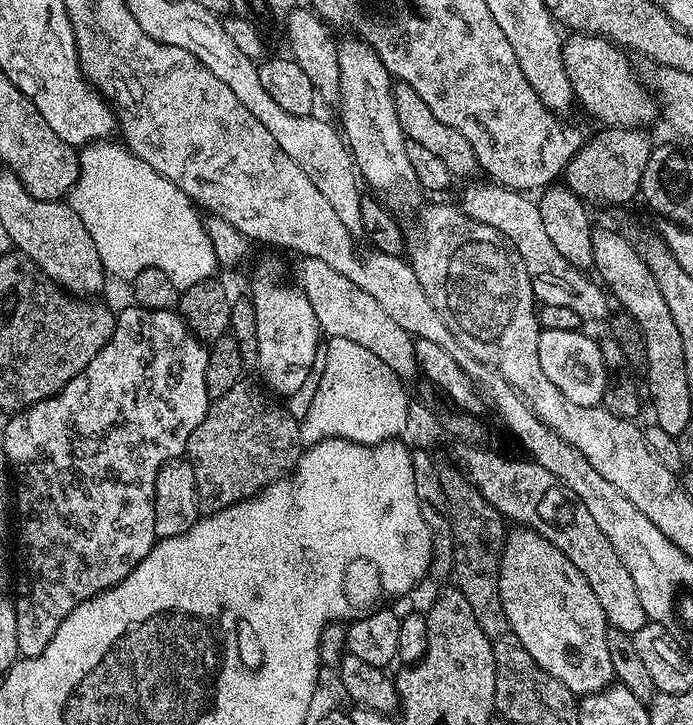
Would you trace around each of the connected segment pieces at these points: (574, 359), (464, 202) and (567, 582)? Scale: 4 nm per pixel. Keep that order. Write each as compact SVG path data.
M543 330L538 338L538 366L546 378L577 406L595 408L603 405L604 393L609 391L610 370L604 361L604 348L584 330Z
M476 182L465 183L468 185L465 186L460 200L458 199L460 211L480 224L494 226L504 235L504 239L522 258L532 289L540 304L567 306L585 321L600 320L604 315L605 317L609 315L610 300L605 289L587 271L571 265L559 254L557 247L550 242L549 235L546 234L539 206L531 195L517 192L515 188L503 188L495 182L472 183Z
M516 526L513 529L505 535L500 555L498 594L518 642L522 642L526 654L530 654L546 674L558 678L558 682L562 682L562 686L570 689L577 698L600 692L614 680L608 645L610 625L602 610L602 602L598 602L594 590L590 590L590 582L586 582L582 570L578 570L578 566L574 566L558 546L539 536L533 528Z

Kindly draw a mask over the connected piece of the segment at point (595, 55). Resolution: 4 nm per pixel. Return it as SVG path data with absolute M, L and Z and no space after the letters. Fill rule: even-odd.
M572 32L569 37L569 40L567 37L567 39L565 39L562 43L562 62L564 63L566 74L570 78L570 86L572 87L572 94L575 103L579 105L579 107L581 104L581 106L584 107L594 119L601 120L601 125L607 126L609 128L644 128L645 126L648 126L648 123L650 123L655 116L658 116L658 100L654 95L653 89L649 87L645 81L644 85L643 82L640 81L639 74L632 69L632 64L630 61L628 61L629 53L620 45L612 43L611 40L607 40L607 38L604 36L590 36L586 32Z

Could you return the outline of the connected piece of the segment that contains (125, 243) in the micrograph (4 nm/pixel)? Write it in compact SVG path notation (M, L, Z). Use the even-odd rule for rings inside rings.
M93 142L79 149L80 173L70 193L72 209L78 218L82 218L82 226L90 230L90 238L94 238L94 246L98 246L98 258L102 258L105 273L130 282L142 270L157 268L181 290L213 279L218 271L216 255L202 216L200 220L197 205L186 193L178 190L174 182L158 174L154 166L142 162L142 158L128 151L123 143L112 143Z

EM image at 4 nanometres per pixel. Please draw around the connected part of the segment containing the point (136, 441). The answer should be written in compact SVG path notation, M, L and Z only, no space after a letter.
M139 306L119 309L114 334L100 353L92 359L90 366L82 370L56 396L46 398L37 404L7 417L8 425L4 428L4 456L8 459L11 479L14 481L14 516L20 519L20 529L15 529L16 548L20 551L20 577L14 580L14 603L16 606L16 629L18 630L18 653L21 657L37 656L46 650L54 630L82 602L94 598L107 588L121 584L150 554L156 545L157 535L154 530L154 490L158 470L169 460L183 457L188 450L188 439L194 430L206 418L210 403L206 394L206 358L208 349L205 341L199 340L188 328L187 322L176 310L150 310Z

